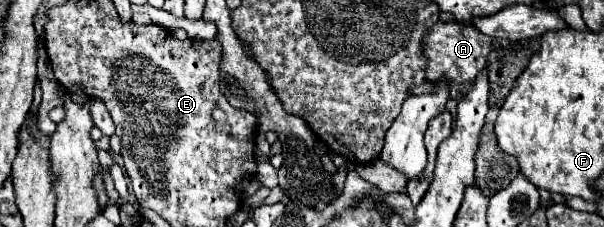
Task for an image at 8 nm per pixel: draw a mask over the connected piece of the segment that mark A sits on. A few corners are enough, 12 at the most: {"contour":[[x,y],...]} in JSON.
{"contour":[[438,23],[426,35],[428,81],[474,81],[492,37]]}

